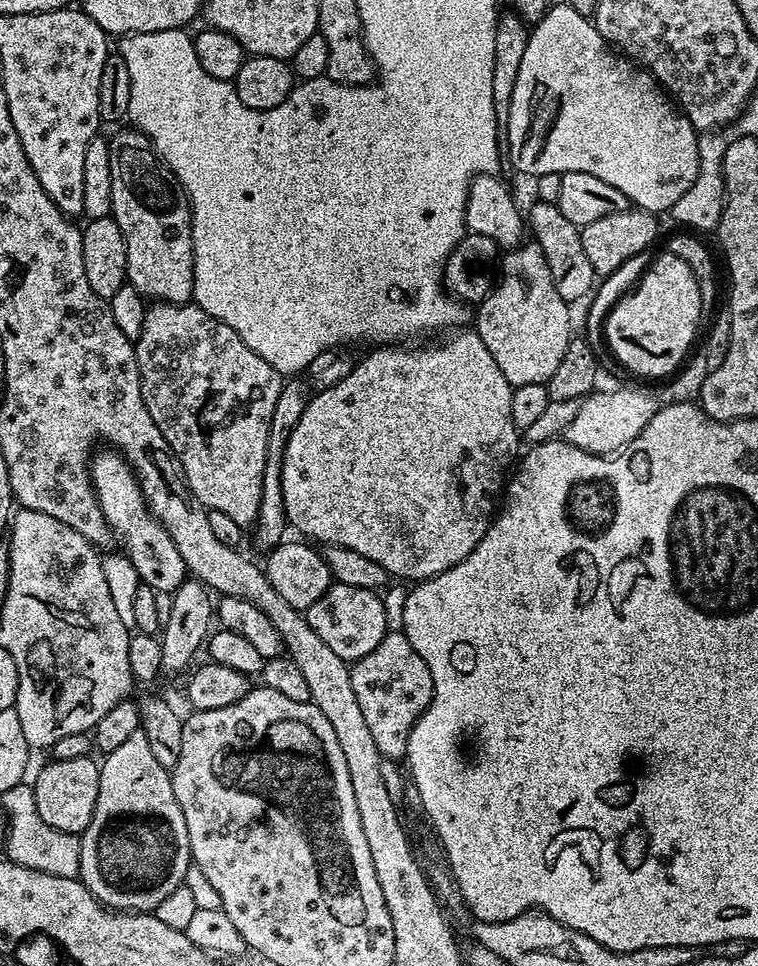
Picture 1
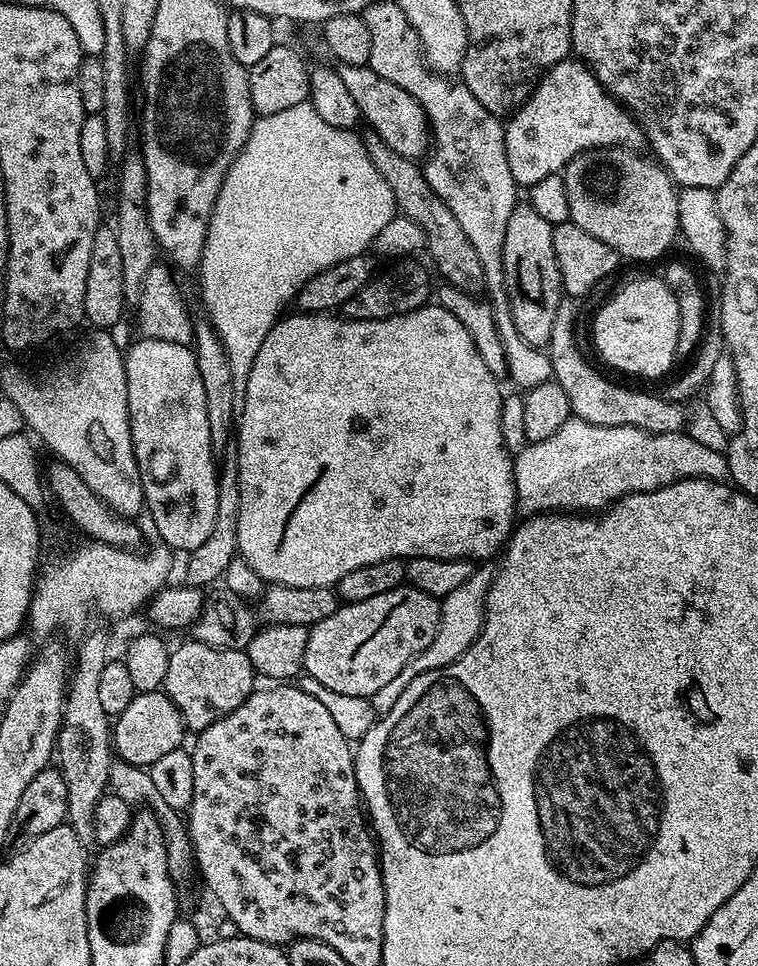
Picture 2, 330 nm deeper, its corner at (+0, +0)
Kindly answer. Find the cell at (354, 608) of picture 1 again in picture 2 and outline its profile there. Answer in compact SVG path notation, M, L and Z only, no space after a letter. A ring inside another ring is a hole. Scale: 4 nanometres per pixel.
M411 586L374 594L366 602L344 602L330 618L308 629L304 672L327 690L371 698L430 642L440 629L440 600Z

